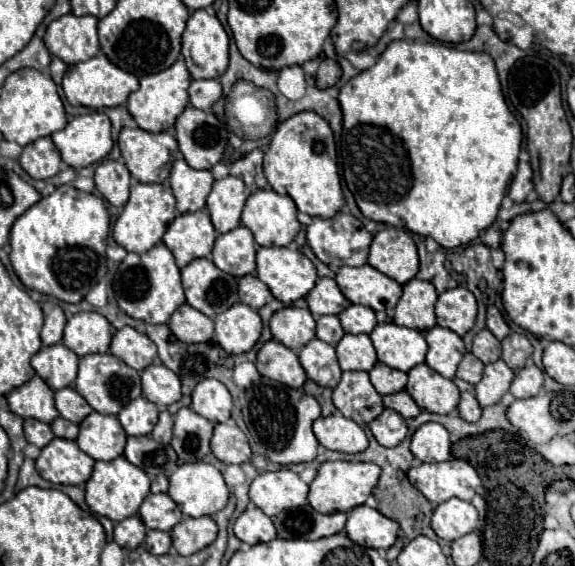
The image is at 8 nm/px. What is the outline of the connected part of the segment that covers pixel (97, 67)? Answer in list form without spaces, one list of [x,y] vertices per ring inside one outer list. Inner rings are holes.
[[[101,53],[97,57],[91,57],[89,61],[69,65],[63,75],[63,93],[65,93],[67,101],[71,105],[85,105],[85,107],[93,107],[93,109],[125,105],[129,93],[133,93],[137,87],[139,87],[139,81],[135,75],[119,69]]]

